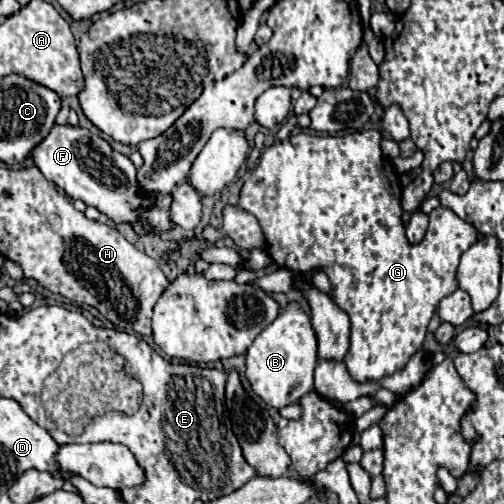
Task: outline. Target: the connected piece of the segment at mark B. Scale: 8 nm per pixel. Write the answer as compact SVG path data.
M289 303L287 309L251 343L245 353L245 377L251 389L271 407L281 409L293 405L313 389L313 371L317 365L317 337L311 327L309 315L297 305Z

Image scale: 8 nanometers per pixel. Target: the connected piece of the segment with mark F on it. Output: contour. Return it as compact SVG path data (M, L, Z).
M55 125L41 145L35 147L33 161L39 171L53 181L59 189L65 191L71 199L81 199L83 203L97 207L115 223L137 223L143 221L145 229L151 233L165 233L175 227L171 221L171 195L159 193L141 193L137 181L137 167L129 157L113 151L107 141L91 133L89 129Z

